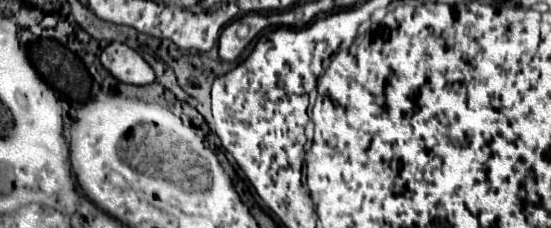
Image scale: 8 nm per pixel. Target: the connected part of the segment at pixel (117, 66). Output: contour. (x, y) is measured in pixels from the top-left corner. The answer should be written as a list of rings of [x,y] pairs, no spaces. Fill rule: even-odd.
[[[111,43],[101,53],[103,67],[121,83],[149,85],[155,81],[155,73],[149,63],[125,43]]]

